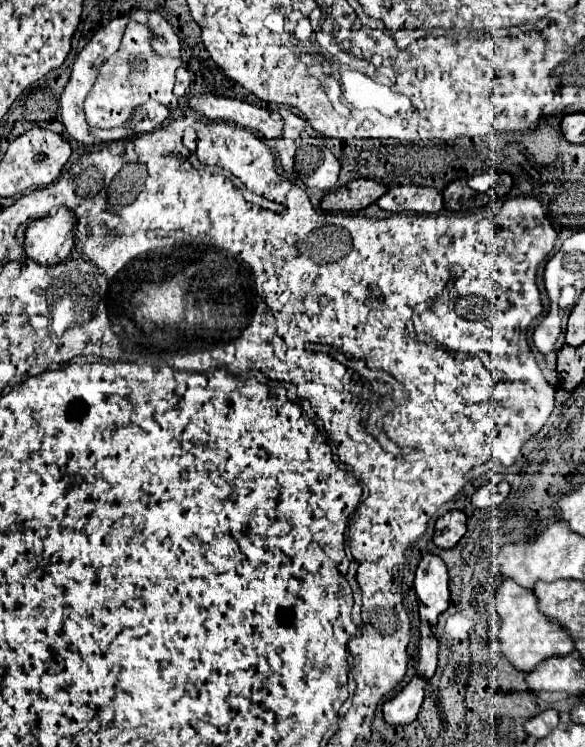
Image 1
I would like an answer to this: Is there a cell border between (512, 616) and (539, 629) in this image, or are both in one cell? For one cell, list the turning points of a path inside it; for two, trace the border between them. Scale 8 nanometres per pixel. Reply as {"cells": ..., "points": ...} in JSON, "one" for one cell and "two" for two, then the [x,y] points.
{"cells":"one","points":[[525,629]]}

